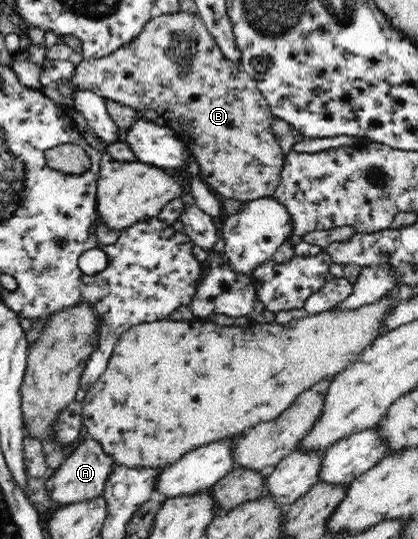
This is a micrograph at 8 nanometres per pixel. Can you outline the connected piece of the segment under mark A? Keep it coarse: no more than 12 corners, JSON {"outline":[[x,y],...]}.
{"outline":[[87,436],[47,480],[57,507],[101,497],[113,468]]}

